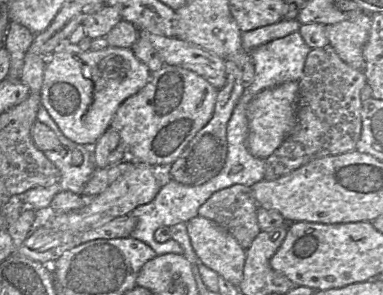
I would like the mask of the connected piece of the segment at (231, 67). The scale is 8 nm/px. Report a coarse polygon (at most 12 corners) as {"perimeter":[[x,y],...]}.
{"perimeter":[[225,60],[210,121],[169,166],[171,179],[202,185],[225,165],[227,124],[246,86]]}

